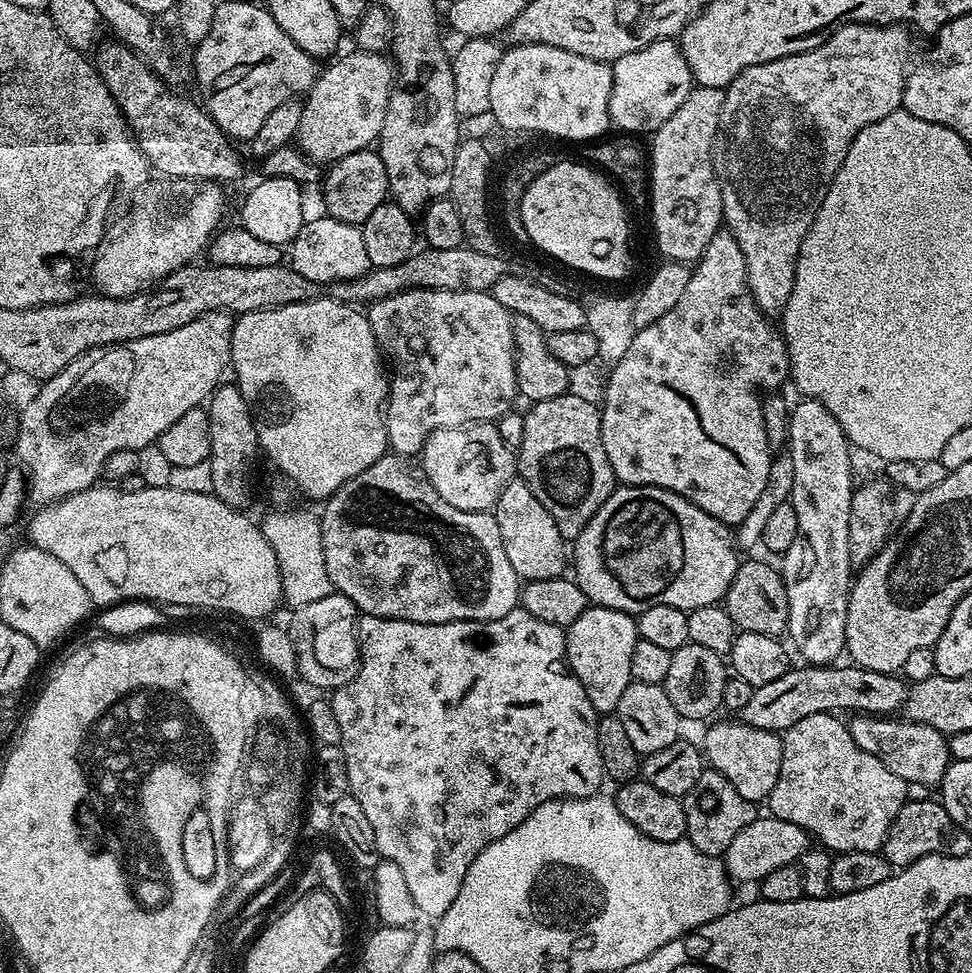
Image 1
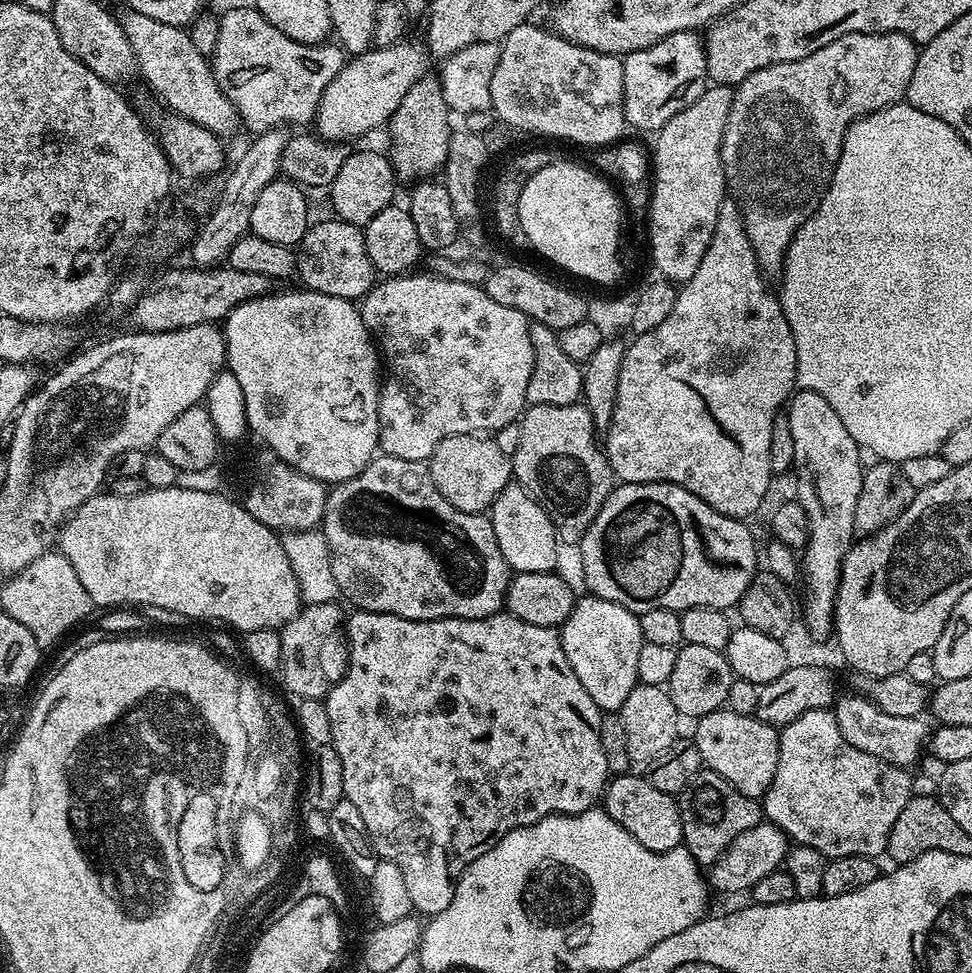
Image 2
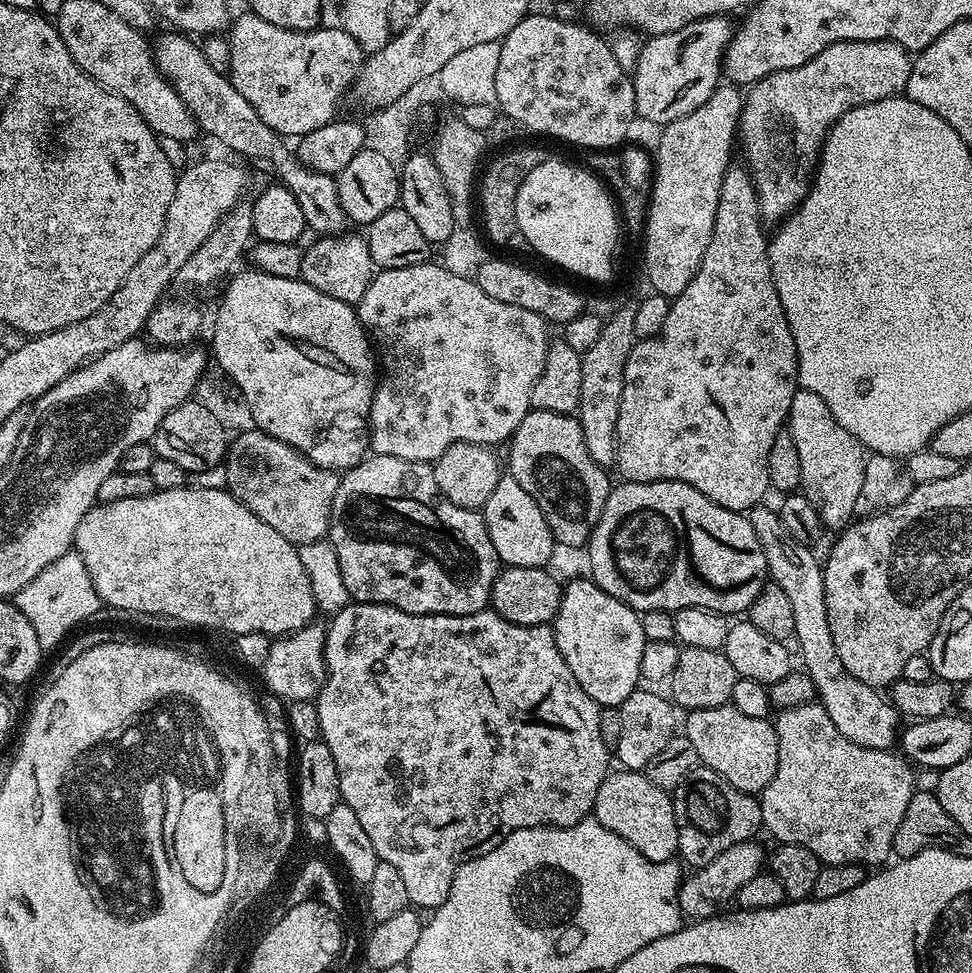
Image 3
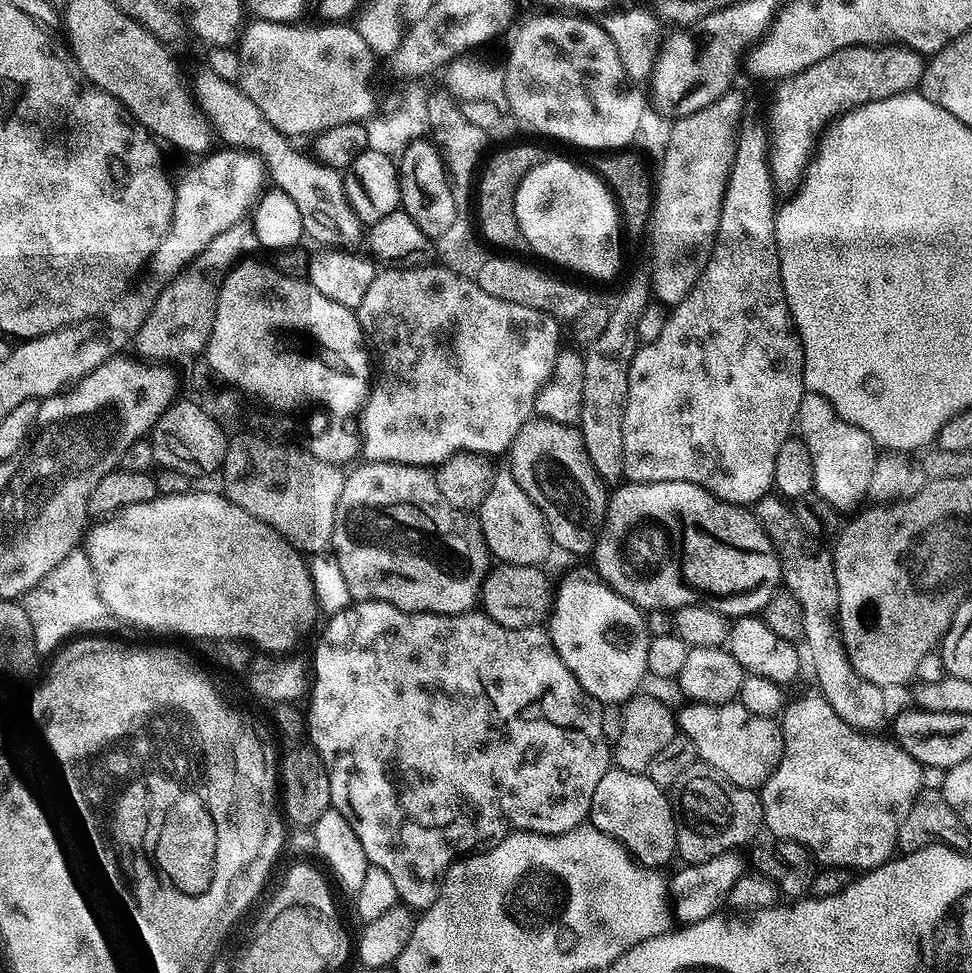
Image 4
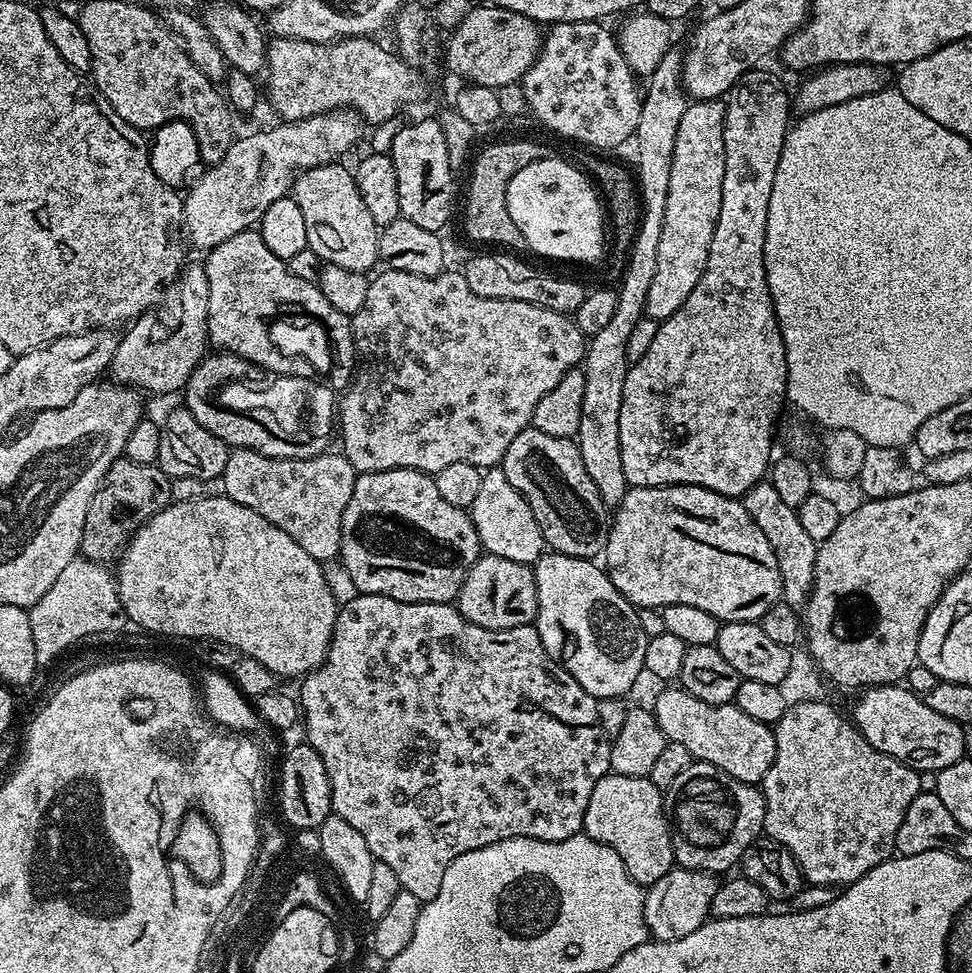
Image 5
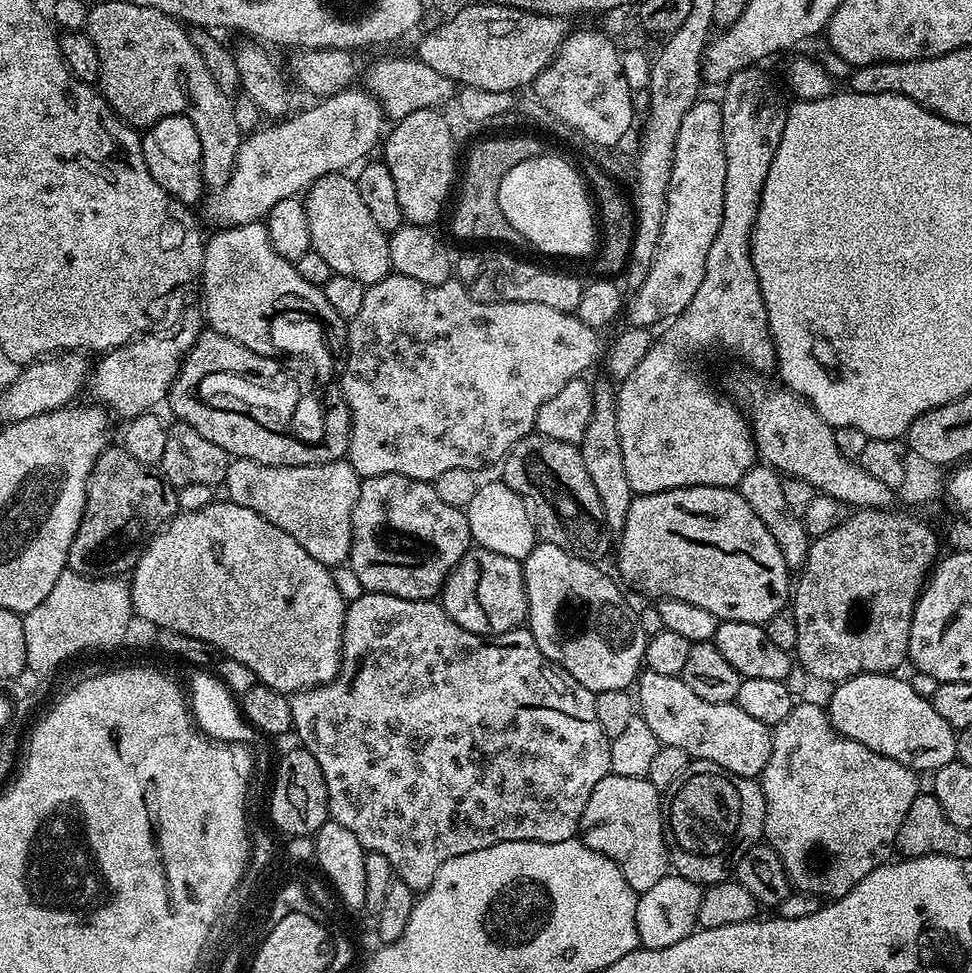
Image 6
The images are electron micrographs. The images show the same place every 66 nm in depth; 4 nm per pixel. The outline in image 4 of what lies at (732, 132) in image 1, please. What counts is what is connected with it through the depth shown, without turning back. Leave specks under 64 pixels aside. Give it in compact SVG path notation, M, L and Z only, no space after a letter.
M856 46L838 50L822 62L814 62L797 76L789 76L775 85L776 97L772 100L766 126L770 131L768 162L773 181L797 181L807 167L816 135L833 118L849 112L860 104L878 102L882 98L907 93L917 83L923 71L921 53L899 46L866 48Z

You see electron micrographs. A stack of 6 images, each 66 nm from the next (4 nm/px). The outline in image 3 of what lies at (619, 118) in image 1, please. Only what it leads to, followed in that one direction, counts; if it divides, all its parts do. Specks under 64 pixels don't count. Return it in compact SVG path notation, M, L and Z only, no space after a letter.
M727 15L707 16L690 22L684 28L653 36L643 45L632 76L636 111L641 117L645 116L650 123L663 126L690 114L690 110L698 110L698 106L702 106L702 102L706 102L706 98L714 94L714 90L722 83L724 52L728 49L734 31L734 24L728 20L731 19Z

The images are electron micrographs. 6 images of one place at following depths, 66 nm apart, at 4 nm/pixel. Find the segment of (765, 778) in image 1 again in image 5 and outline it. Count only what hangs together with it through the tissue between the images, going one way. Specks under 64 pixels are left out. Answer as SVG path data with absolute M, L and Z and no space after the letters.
M679 686L665 688L668 689L656 696L654 711L668 741L686 746L693 761L718 766L718 770L738 778L738 782L763 785L776 753L776 733L769 725L742 714L735 703L707 704Z

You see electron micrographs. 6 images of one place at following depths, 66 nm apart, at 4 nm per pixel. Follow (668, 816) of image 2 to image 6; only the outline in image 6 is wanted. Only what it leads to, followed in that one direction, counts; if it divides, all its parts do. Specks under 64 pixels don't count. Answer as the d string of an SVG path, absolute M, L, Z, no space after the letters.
M609 774L594 786L578 829L579 839L590 850L610 858L622 870L626 882L642 893L669 875L670 857L666 843L666 822L660 813L662 794L647 778L622 778Z

